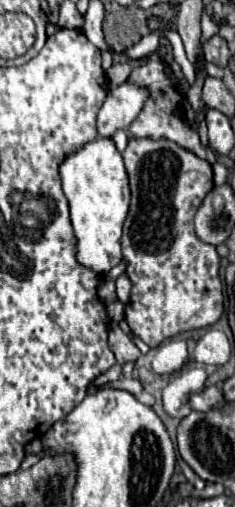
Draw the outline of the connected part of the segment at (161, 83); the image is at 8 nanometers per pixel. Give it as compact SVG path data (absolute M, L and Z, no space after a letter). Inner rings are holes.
M155 49L153 53L145 55L145 65L139 65L131 71L127 83L133 83L137 87L143 87L149 91L149 97L145 101L143 111L137 115L137 119L129 127L129 137L147 137L147 139L169 139L177 143L179 147L195 153L199 159L207 163L215 163L215 153L209 147L203 147L199 141L197 131L185 121L183 117L183 103L185 103L185 93L181 91L183 87L171 77L167 63L161 59L159 51Z

